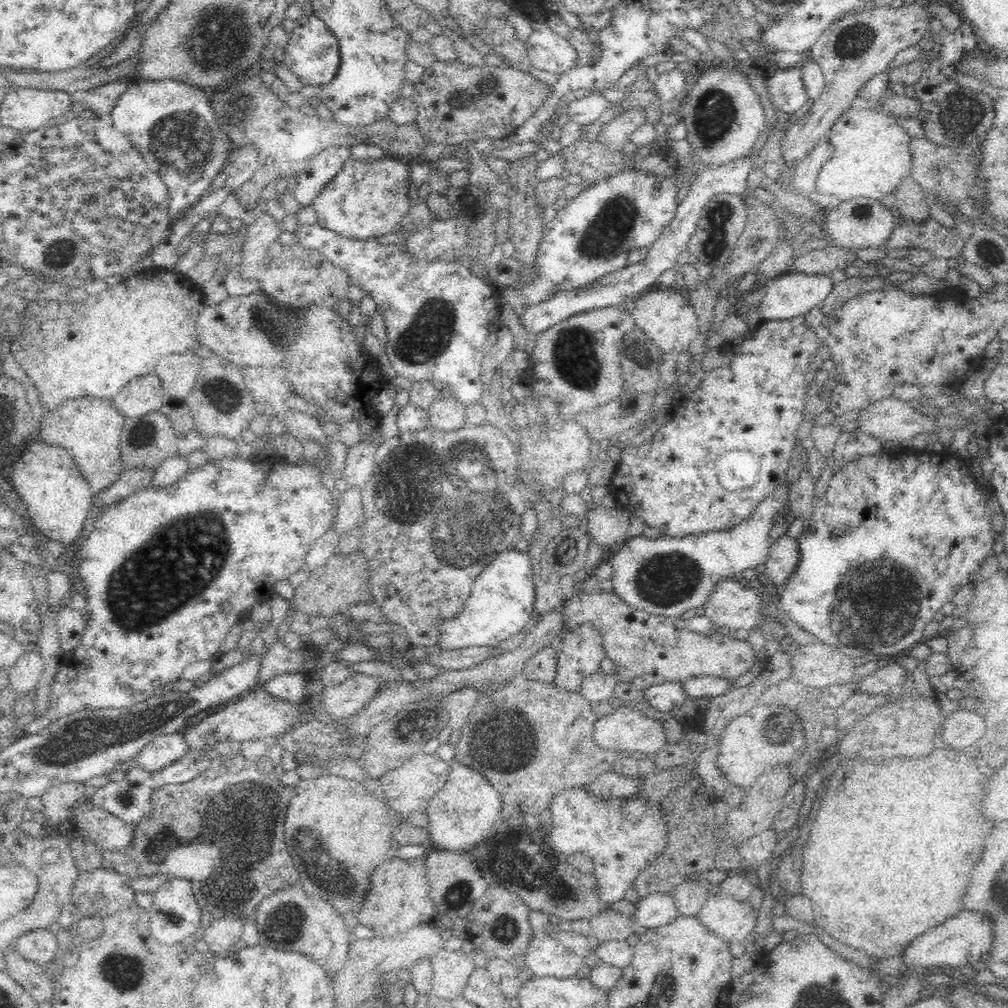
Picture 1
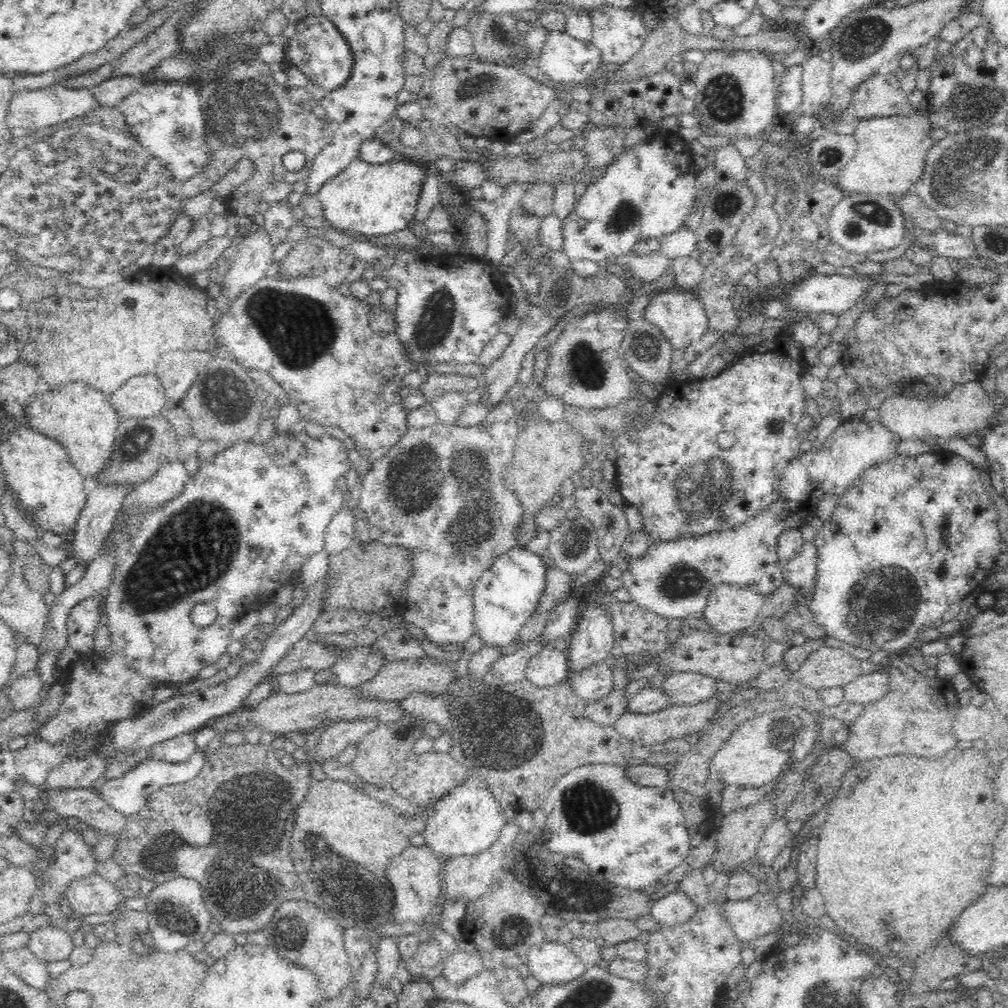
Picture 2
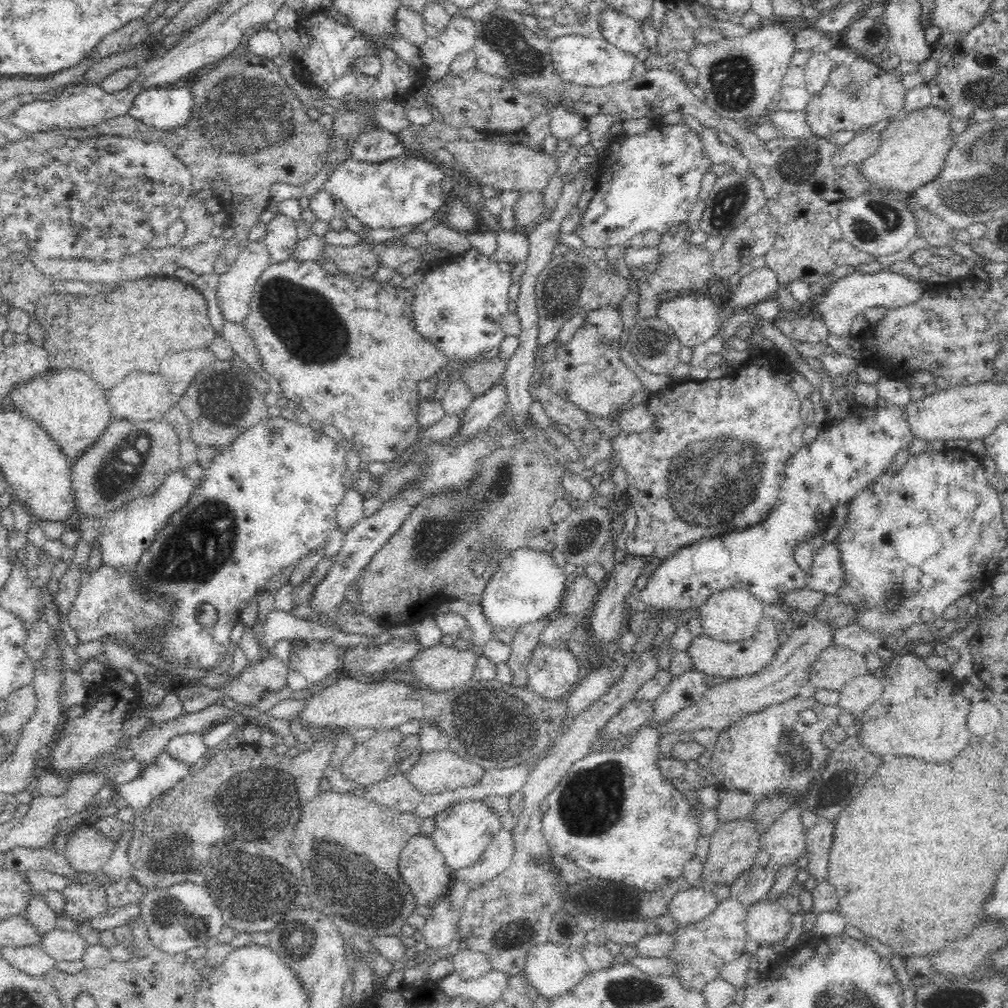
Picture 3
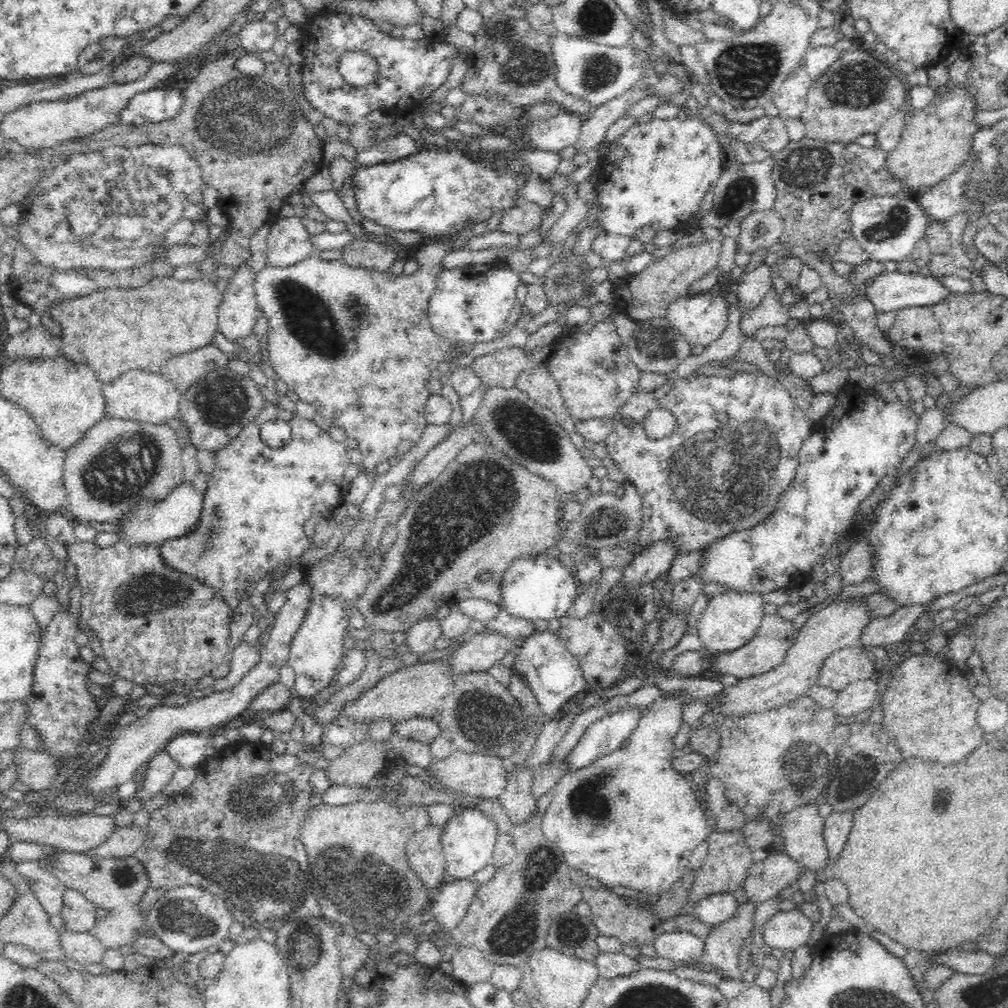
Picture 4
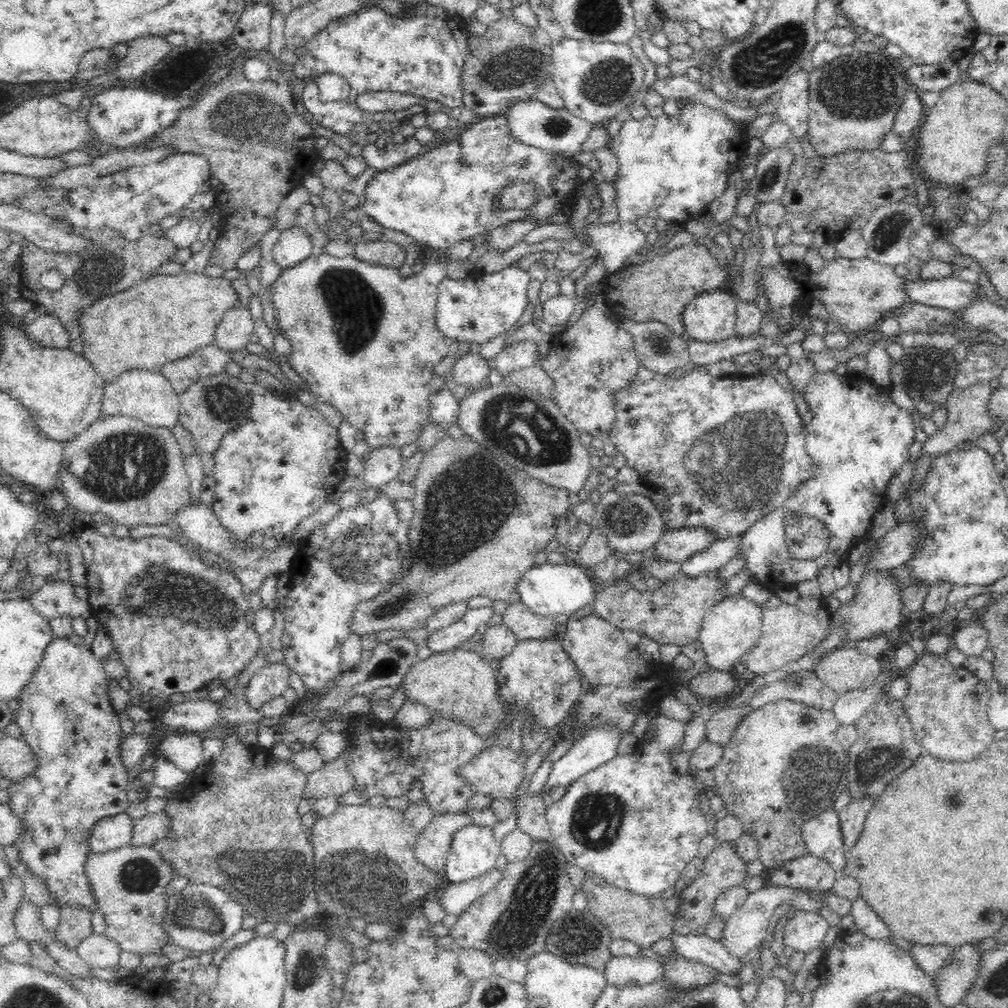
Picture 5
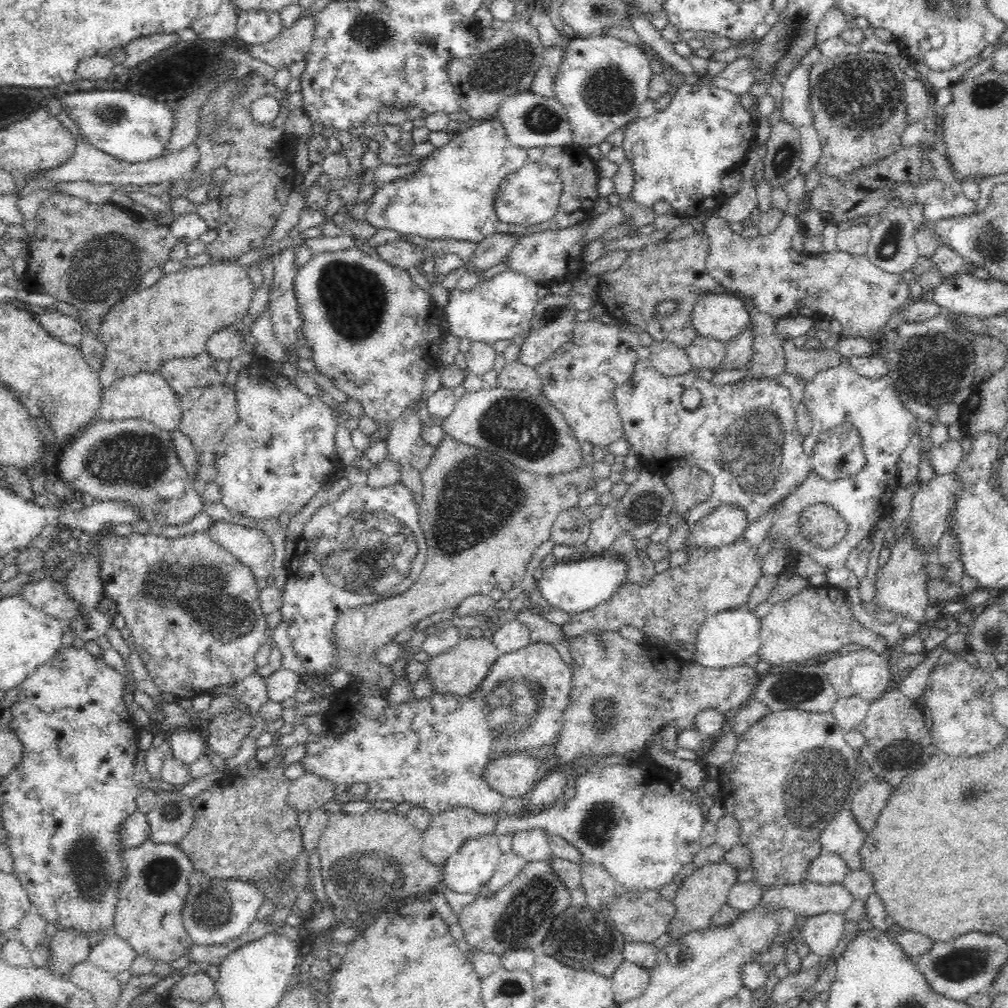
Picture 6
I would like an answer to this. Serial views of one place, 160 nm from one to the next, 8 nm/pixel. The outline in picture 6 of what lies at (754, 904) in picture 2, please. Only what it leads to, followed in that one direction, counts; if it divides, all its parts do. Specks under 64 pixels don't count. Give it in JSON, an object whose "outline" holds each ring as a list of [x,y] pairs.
{"outline":[[[825,913],[803,918],[798,940],[808,945],[810,951],[828,959],[846,932],[846,923],[848,921],[842,913]]]}

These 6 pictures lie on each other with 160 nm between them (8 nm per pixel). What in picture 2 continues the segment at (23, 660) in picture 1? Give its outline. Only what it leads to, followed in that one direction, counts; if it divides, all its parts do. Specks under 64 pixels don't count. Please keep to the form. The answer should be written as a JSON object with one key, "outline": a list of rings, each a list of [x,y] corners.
{"outline":[[[38,668],[21,674],[7,690],[6,697],[13,703],[15,710],[26,710],[36,705],[42,697],[42,679]]]}

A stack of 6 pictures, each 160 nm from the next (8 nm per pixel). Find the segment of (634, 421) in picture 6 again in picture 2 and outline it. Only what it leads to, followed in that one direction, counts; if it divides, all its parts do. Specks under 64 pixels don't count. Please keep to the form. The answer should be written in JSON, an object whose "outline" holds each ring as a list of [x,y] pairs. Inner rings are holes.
{"outline":[[[782,332],[773,338],[763,338],[760,343],[754,346],[745,347],[738,358],[738,362],[726,367],[723,371],[717,373],[715,377],[695,380],[675,379],[665,386],[660,386],[661,395],[655,400],[655,412],[651,415],[646,426],[639,430],[627,428],[612,443],[618,456],[615,461],[616,479],[618,480],[616,484],[617,499],[640,511],[640,514],[644,517],[643,532],[648,537],[647,543],[649,545],[658,541],[666,542],[682,537],[699,537],[712,531],[734,528],[748,521],[749,518],[752,518],[755,514],[778,500],[782,472],[790,465],[791,461],[800,456],[799,447],[802,440],[799,438],[797,425],[801,422],[805,414],[804,410],[806,410],[806,392],[804,391],[804,385],[802,385],[802,375],[806,367],[807,365],[802,356],[802,348],[798,346],[798,343],[792,341],[792,337],[788,335],[788,332]],[[722,432],[734,436],[736,444],[730,450],[722,450],[718,445],[717,439]]]}

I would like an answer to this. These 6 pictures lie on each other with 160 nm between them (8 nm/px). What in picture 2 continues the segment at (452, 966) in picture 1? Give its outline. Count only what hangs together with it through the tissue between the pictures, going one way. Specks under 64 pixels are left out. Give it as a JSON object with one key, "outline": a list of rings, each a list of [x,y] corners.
{"outline":[[[454,952],[445,954],[444,957],[444,979],[450,985],[460,985],[468,978],[473,978],[478,972],[486,970],[482,960],[468,952]]]}

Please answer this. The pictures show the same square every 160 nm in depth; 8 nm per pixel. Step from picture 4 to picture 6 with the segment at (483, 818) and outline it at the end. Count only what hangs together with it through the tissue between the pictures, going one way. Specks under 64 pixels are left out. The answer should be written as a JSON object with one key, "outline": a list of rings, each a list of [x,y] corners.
{"outline":[[[494,833],[470,838],[450,855],[442,867],[443,879],[450,890],[477,892],[498,866],[502,851]]]}

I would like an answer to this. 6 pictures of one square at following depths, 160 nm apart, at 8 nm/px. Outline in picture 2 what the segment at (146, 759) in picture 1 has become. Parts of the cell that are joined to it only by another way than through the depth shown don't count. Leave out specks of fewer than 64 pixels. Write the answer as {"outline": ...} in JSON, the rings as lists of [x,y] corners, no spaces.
{"outline":[[[184,733],[176,735],[174,738],[154,743],[147,753],[149,758],[179,763],[192,756],[196,749],[198,748],[193,733]]]}

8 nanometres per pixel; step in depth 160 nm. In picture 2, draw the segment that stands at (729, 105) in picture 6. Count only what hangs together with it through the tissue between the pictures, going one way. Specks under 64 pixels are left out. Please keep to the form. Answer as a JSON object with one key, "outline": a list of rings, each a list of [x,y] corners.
{"outline":[[[658,130],[632,148],[624,148],[607,165],[603,176],[596,182],[589,183],[571,213],[563,220],[564,244],[561,251],[566,254],[568,261],[592,260],[603,265],[608,262],[608,258],[616,259],[632,253],[634,245],[640,240],[662,239],[680,230],[696,198],[694,180],[698,173],[692,164],[692,156],[688,143],[680,135],[666,130]]]}

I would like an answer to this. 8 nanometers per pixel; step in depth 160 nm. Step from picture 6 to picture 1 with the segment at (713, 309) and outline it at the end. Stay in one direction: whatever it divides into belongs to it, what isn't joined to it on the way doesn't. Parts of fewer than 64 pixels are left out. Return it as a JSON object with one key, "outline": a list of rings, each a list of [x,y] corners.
{"outline":[[[681,288],[650,289],[630,303],[630,313],[633,315],[635,328],[643,330],[663,353],[684,352],[699,334],[695,308],[689,303],[686,292]]]}

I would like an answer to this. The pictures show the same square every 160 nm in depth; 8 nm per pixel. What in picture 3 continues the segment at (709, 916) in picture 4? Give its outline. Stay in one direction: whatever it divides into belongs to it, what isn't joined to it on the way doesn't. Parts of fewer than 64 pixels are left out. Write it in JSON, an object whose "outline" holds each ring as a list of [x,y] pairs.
{"outline":[[[700,886],[676,893],[667,914],[679,925],[690,925],[706,918],[718,907],[718,899],[710,890]]]}

